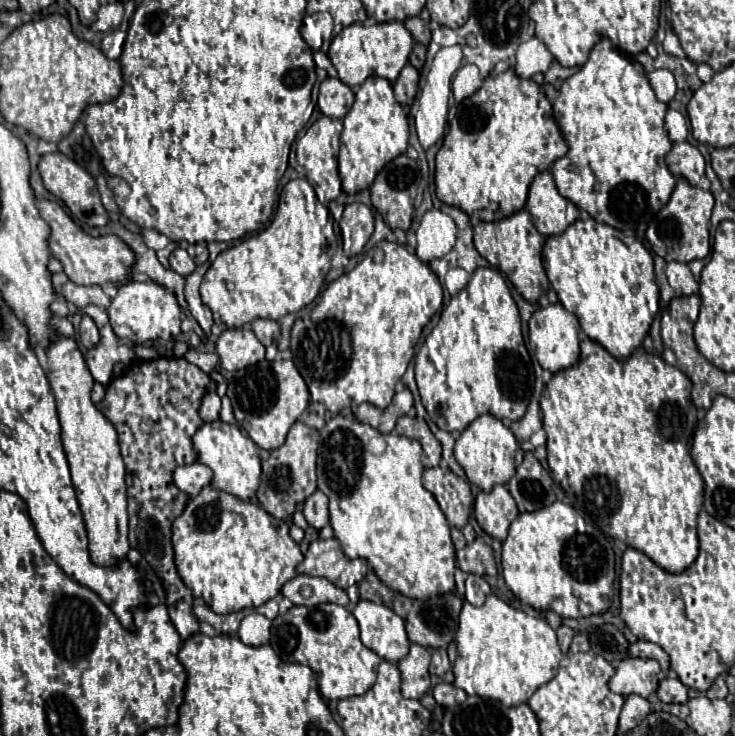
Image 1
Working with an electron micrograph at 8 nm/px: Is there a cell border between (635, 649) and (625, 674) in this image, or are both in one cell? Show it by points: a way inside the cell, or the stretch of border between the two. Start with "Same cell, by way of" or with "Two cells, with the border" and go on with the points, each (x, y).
Two cells, with the border (629, 657), (656, 659), (660, 663), (661, 673), (663, 675)

